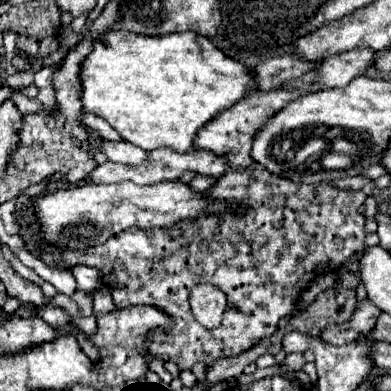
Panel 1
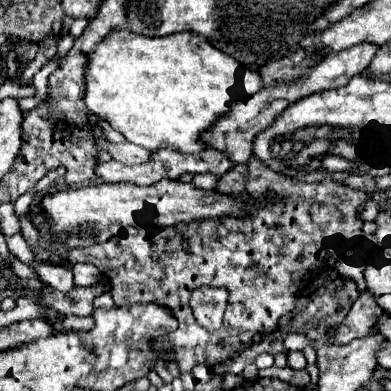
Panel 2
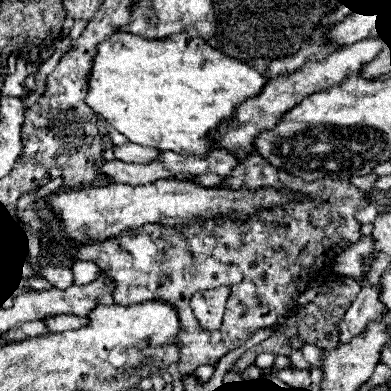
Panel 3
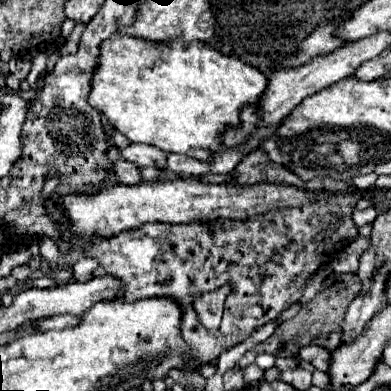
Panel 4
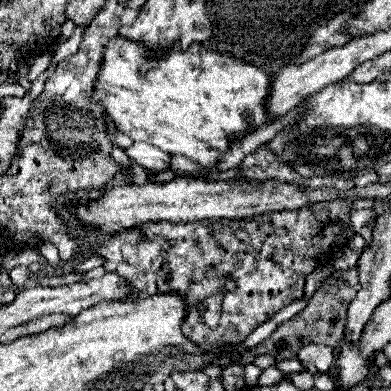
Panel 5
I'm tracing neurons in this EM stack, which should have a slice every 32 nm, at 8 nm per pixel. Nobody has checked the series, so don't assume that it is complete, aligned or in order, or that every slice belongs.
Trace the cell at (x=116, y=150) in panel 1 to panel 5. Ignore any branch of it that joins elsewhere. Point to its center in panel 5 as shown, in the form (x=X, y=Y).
(x=149, y=157)

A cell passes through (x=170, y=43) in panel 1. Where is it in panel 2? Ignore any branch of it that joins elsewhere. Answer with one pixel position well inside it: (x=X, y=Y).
(x=160, y=93)

